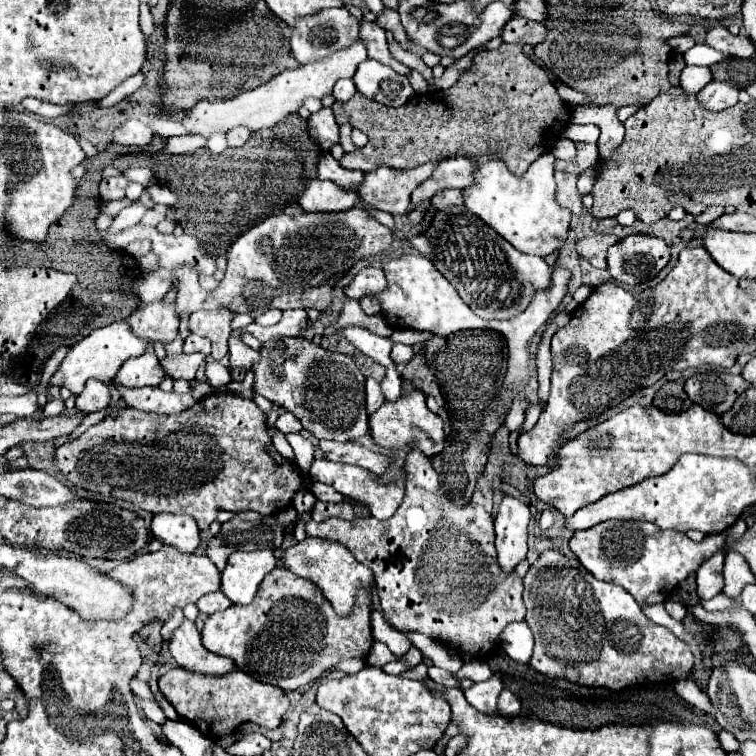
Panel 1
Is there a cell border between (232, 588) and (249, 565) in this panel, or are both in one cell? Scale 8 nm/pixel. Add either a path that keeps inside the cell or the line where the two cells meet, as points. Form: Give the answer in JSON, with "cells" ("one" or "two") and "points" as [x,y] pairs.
{"cells":"one","points":[[244,577]]}

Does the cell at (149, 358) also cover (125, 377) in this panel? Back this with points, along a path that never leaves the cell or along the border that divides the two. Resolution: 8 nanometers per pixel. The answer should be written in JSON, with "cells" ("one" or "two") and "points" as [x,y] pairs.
{"cells":"one","points":[[136,368]]}

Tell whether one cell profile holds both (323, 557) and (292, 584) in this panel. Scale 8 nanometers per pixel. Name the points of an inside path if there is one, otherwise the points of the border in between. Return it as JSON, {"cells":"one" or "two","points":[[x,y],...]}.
{"cells":"two","points":[[285,568],[317,585],[322,590],[324,597],[334,608],[334,611],[340,616]]}

